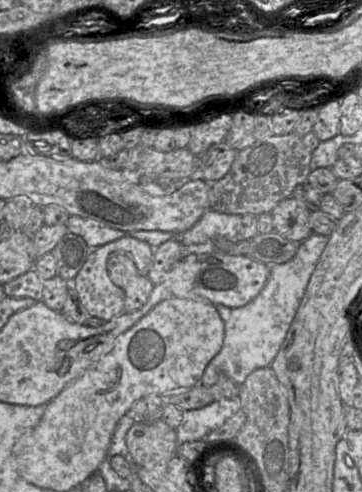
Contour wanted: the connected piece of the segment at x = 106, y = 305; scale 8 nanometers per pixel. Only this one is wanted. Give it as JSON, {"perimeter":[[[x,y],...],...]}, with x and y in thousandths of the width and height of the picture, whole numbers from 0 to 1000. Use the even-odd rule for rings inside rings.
{"perimeter":[[[345,480],[320,490],[254,506],[232,539],[202,565],[202,583],[213,593],[224,618],[249,642],[298,654],[348,634],[343,620],[343,593],[304,567],[296,553],[296,530],[312,514],[329,512],[329,506],[356,508],[362,502],[378,500],[376,496],[384,494],[362,492],[365,484],[367,482],[362,480]]]}

